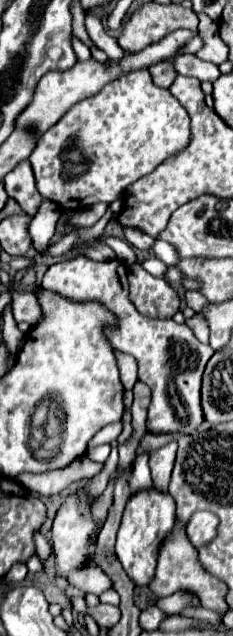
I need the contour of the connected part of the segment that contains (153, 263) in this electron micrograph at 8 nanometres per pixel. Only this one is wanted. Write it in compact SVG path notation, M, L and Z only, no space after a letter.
M156 258L142 262L142 268L146 268L156 278L166 278L166 266L160 264L160 260L156 260Z

